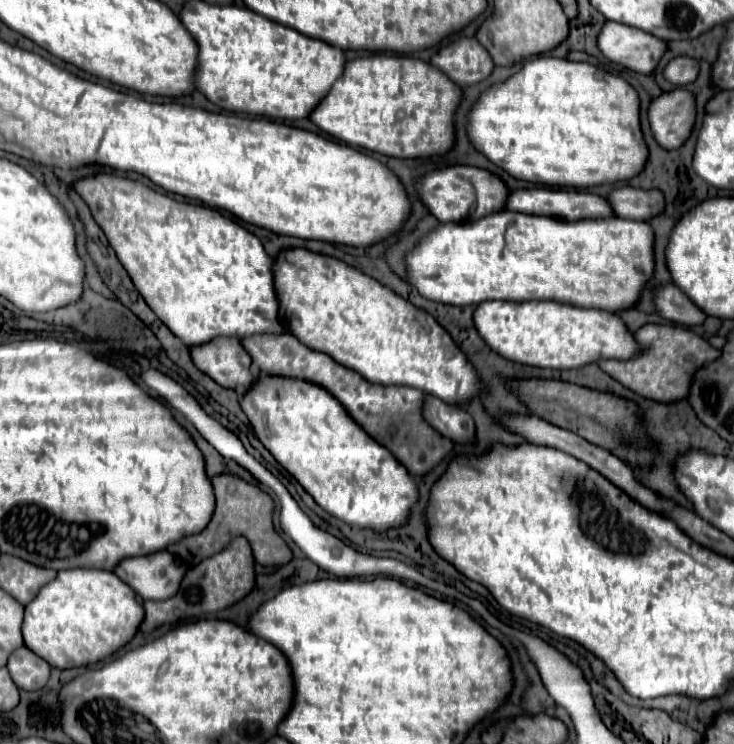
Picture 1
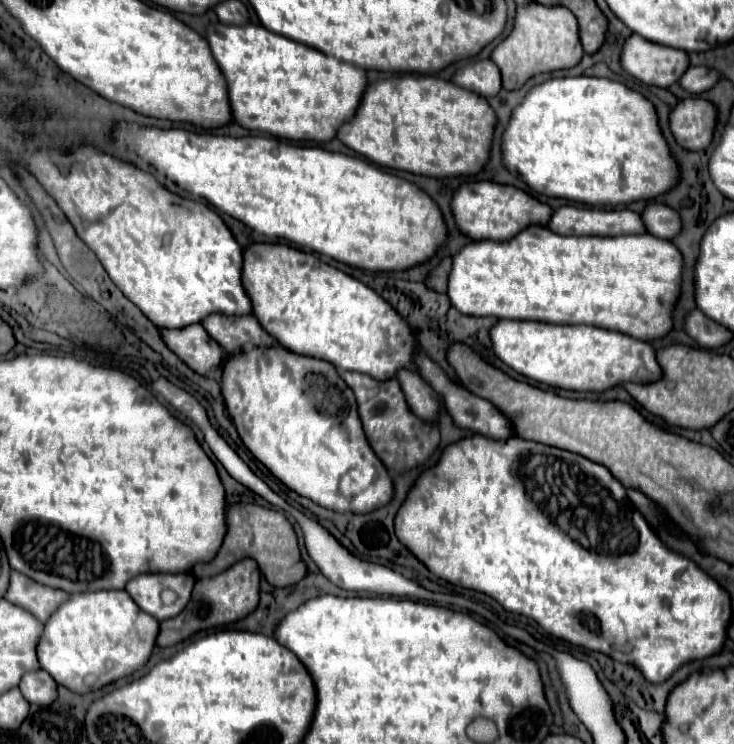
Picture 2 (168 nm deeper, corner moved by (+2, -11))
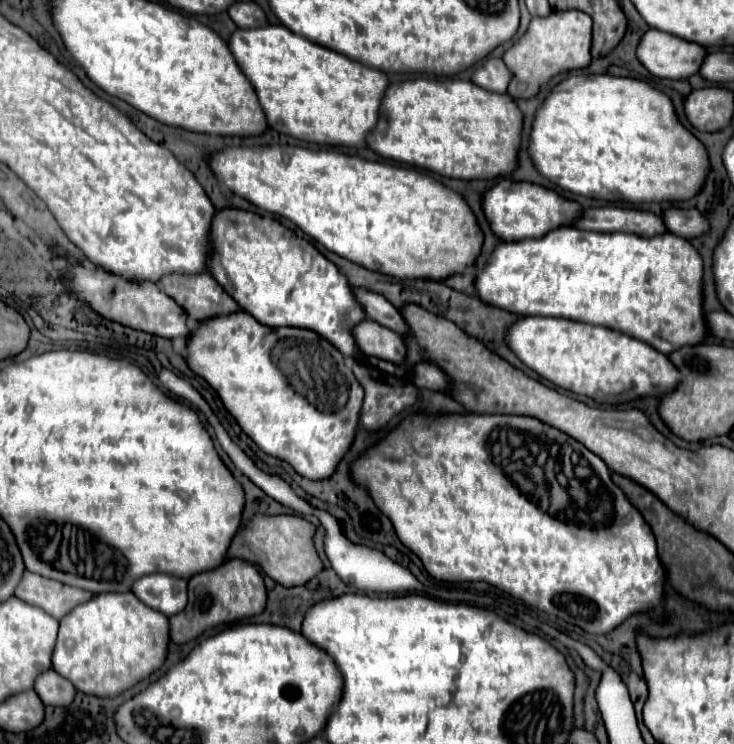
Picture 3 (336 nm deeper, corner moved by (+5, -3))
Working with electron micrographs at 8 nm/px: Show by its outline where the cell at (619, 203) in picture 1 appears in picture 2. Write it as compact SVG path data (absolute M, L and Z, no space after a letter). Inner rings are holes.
M649 204L643 212L643 222L649 234L673 240L681 232L681 216L665 204Z

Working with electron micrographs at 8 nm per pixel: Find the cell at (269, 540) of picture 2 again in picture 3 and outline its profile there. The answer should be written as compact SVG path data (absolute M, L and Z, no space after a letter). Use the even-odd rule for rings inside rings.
M256 514L250 522L242 522L242 526L238 528L226 552L226 560L230 558L248 560L252 564L258 564L266 572L266 576L270 576L278 584L286 588L300 586L322 570L322 562L312 546L312 534L314 534L314 526L300 516Z

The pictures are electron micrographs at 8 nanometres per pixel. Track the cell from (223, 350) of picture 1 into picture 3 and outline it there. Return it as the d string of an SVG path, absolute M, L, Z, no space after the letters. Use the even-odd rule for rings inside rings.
M72 266L70 268L70 286L74 290L74 296L80 300L86 300L96 312L106 316L108 320L116 320L124 326L156 334L162 338L184 338L188 340L192 330L188 328L188 316L184 308L180 308L168 294L164 294L160 288L150 288L150 284L126 284L126 280L118 280L118 276L108 276L106 270L90 266Z

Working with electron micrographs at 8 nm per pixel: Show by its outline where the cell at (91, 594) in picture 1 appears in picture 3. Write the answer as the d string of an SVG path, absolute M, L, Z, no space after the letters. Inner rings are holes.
M102 592L60 618L52 668L84 694L116 696L158 670L166 648L168 618L162 612L148 608L132 592Z

